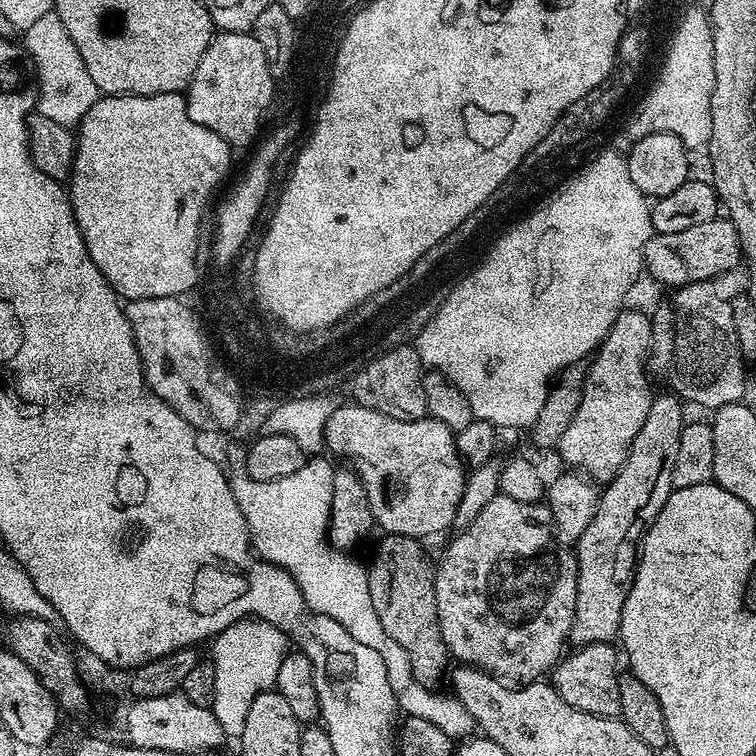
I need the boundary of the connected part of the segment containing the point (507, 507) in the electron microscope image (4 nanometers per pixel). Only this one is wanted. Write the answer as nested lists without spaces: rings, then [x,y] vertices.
[[[503,494],[494,498],[494,502],[483,507],[482,512],[465,528],[455,533],[457,536],[448,544],[440,564],[435,565],[434,598],[438,602],[438,626],[442,630],[442,638],[448,643],[449,653],[456,656],[461,665],[481,668],[489,672],[491,676],[503,678],[508,682],[536,682],[547,677],[555,669],[558,661],[565,655],[566,647],[572,635],[572,623],[574,622],[574,606],[578,598],[578,566],[576,565],[576,553],[567,547],[561,546],[552,531],[552,515],[547,503],[514,502],[514,498]]]

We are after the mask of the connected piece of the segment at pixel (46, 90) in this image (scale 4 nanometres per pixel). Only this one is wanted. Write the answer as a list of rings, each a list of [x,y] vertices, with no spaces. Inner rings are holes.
[[[53,10],[42,14],[34,26],[23,29],[24,44],[22,48],[25,53],[32,55],[32,64],[36,67],[35,87],[38,89],[36,94],[35,111],[42,118],[51,118],[53,122],[62,122],[62,126],[72,128],[79,125],[81,118],[88,113],[90,106],[99,100],[102,93],[98,86],[94,86],[94,78],[86,71],[86,62],[82,62],[82,54],[78,54],[78,46],[74,46],[70,34],[66,34],[66,26],[62,26],[62,18]]]

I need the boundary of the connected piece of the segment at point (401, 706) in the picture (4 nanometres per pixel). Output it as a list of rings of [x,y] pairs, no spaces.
[[[243,443],[230,445],[227,467],[236,471],[230,476],[232,493],[238,510],[242,510],[253,552],[261,560],[269,560],[291,574],[302,590],[309,610],[334,618],[334,622],[354,634],[362,646],[370,646],[370,650],[380,655],[386,666],[386,678],[390,678],[390,690],[394,690],[397,709],[405,717],[413,716],[431,722],[442,730],[442,734],[451,736],[456,742],[471,737],[477,726],[470,710],[462,706],[455,694],[443,696],[436,692],[440,690],[435,687],[418,682],[414,678],[414,670],[410,670],[406,650],[402,650],[402,646],[398,646],[398,642],[382,630],[382,622],[378,622],[378,614],[374,614],[374,602],[370,602],[367,567],[363,563],[360,565],[352,554],[328,543],[326,533],[332,497],[333,461],[308,458],[301,468],[294,470],[294,474],[286,474],[286,478],[278,478],[274,482],[254,482],[254,478],[244,471],[245,451]]]

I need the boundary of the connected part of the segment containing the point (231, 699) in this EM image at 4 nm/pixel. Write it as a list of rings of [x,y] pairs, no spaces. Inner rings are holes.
[[[245,618],[222,630],[211,641],[210,659],[214,666],[214,702],[212,713],[222,726],[225,737],[238,738],[246,726],[250,702],[258,694],[275,689],[278,666],[290,648],[290,641],[282,630],[264,620]]]

